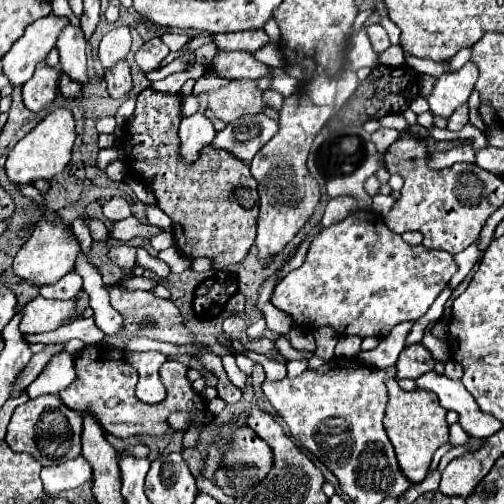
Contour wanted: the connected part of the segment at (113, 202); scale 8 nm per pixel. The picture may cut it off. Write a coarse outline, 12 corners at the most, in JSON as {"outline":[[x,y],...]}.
{"outline":[[113,197],[103,205],[103,215],[119,221],[131,215],[129,203]]}

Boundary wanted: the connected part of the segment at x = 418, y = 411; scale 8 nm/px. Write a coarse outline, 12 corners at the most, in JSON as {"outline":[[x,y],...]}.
{"outline":[[387,383],[383,419],[403,475],[427,477],[447,443],[447,409],[423,389]]}

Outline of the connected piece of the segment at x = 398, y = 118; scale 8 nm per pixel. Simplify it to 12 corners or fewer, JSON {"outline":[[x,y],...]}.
{"outline":[[402,114],[387,115],[379,120],[383,127],[403,131],[409,125]]}

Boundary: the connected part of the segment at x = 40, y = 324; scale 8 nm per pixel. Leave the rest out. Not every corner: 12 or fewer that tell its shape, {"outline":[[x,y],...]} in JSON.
{"outline":[[37,295],[23,307],[23,333],[45,333],[77,319],[75,299]]}

